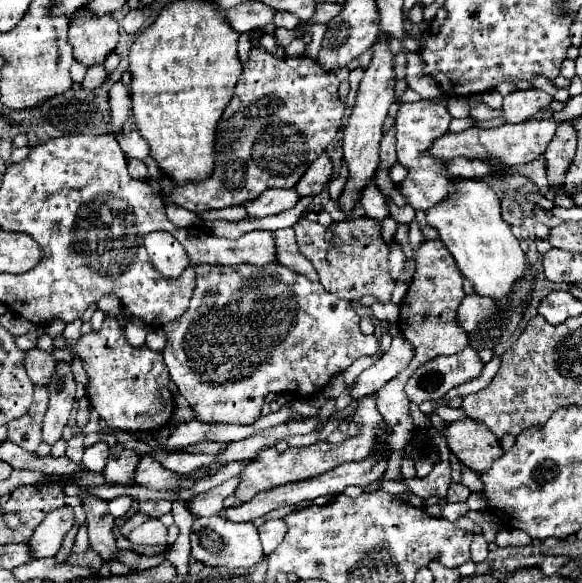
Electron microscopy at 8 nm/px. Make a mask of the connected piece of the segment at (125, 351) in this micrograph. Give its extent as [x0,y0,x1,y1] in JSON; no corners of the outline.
[55,317,175,431]

